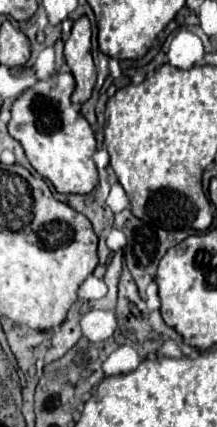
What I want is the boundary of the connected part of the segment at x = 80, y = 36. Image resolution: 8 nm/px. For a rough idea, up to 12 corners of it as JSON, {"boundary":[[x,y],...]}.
{"boundary":[[74,22],[64,58],[76,80],[74,104],[84,104],[96,84],[90,22]]}

